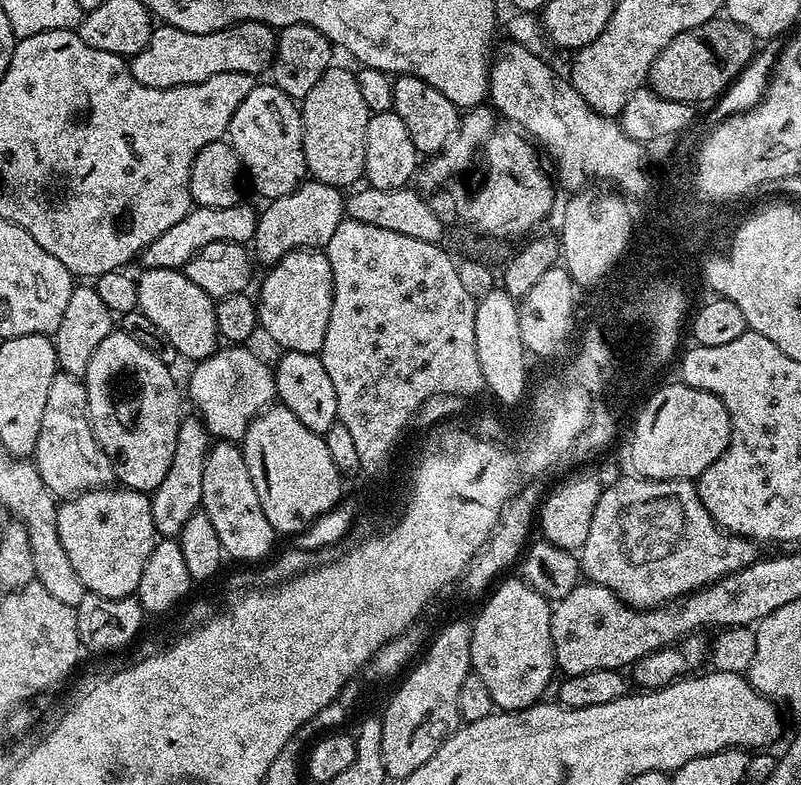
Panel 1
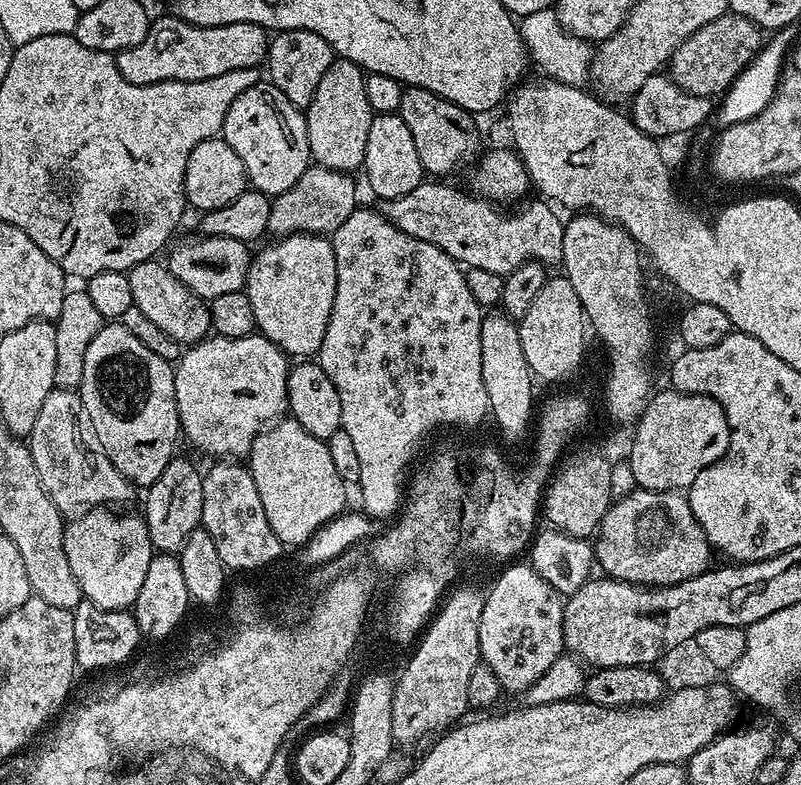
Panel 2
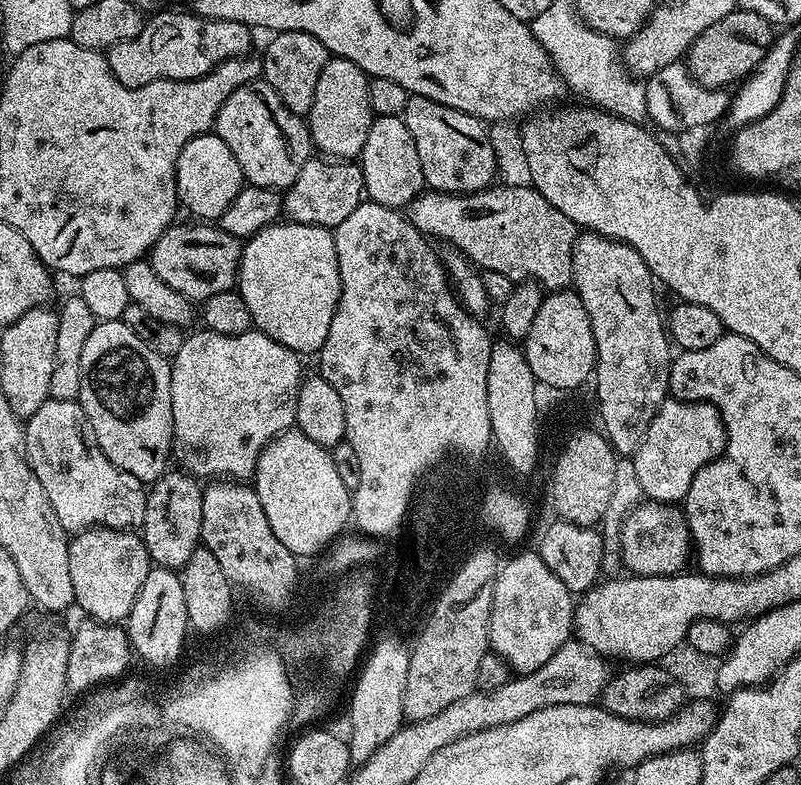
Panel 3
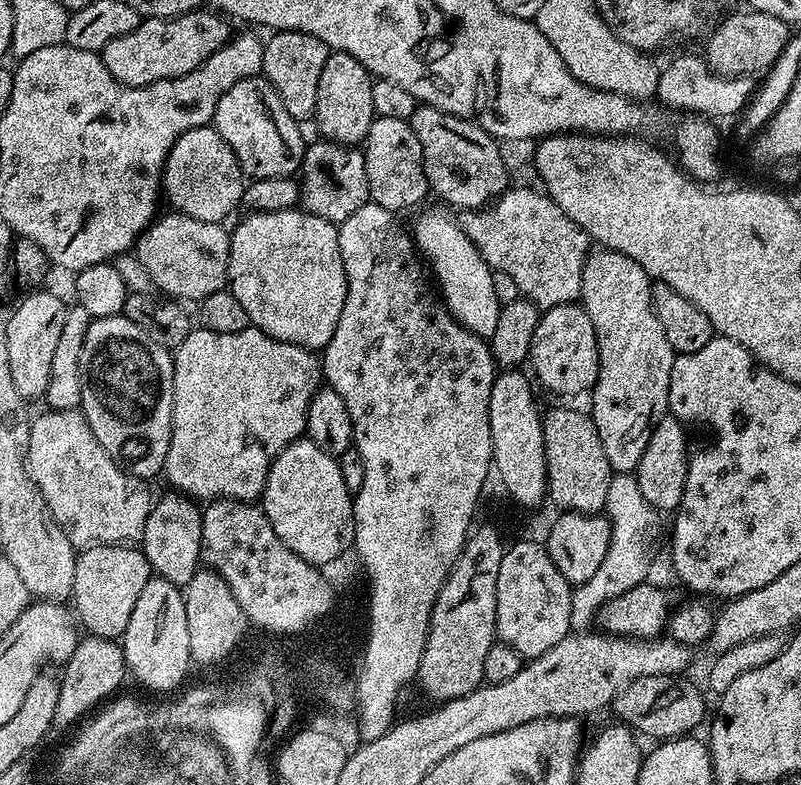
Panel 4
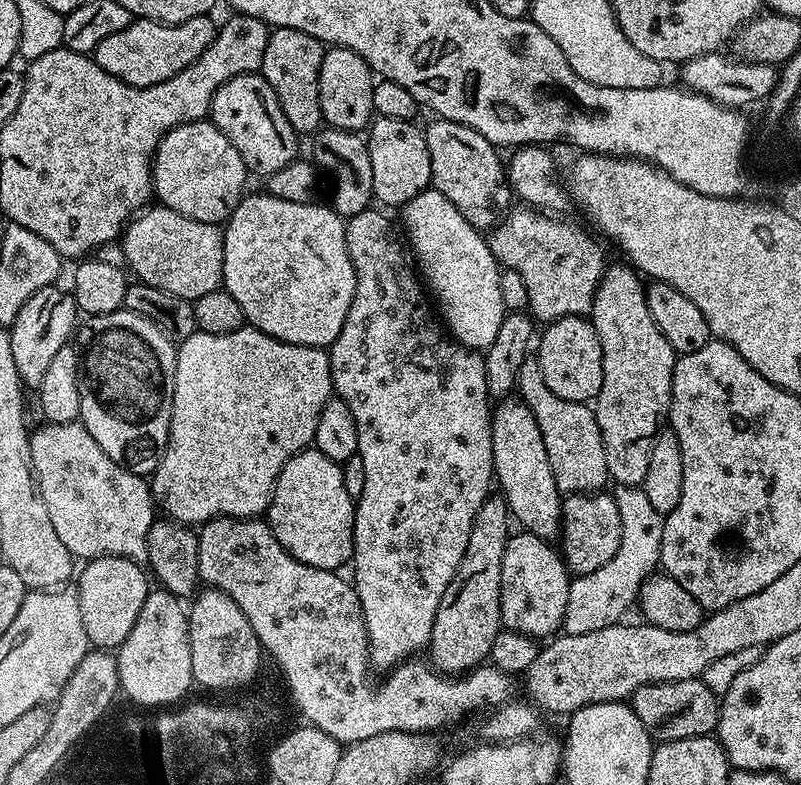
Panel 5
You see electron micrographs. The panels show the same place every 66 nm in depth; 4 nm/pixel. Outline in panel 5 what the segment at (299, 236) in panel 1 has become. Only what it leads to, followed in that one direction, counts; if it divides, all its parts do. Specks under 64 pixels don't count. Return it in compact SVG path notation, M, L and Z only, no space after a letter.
M321 127L311 137L312 153L310 159L325 177L336 183L336 193L330 199L330 206L339 216L357 216L360 212L369 211L374 197L374 169L370 167L370 150L368 141L360 132L351 132L341 128Z

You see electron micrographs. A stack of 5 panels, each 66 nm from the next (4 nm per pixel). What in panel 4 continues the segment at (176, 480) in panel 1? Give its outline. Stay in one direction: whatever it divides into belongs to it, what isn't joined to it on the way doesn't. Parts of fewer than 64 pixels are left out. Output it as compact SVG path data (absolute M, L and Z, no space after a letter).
M168 490L164 497L153 503L150 514L146 518L144 532L140 536L144 556L152 567L155 575L161 576L166 582L183 586L194 578L201 567L202 557L202 508L197 501L187 494Z

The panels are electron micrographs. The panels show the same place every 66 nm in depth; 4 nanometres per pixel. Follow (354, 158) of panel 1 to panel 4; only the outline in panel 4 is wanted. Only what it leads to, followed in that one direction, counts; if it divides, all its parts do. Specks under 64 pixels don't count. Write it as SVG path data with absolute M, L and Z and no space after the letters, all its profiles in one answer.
M329 51L326 66L322 66L322 75L318 77L318 106L314 125L321 137L333 140L336 144L359 145L368 136L368 131L376 116L374 97L370 94L374 77L345 52Z

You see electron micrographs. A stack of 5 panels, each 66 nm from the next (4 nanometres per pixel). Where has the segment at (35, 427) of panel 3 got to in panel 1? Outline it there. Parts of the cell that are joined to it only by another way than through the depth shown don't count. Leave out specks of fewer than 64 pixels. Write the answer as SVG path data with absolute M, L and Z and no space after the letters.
M58 374L50 382L46 406L42 409L42 430L38 430L38 446L34 463L42 482L57 498L79 496L96 488L109 487L116 480L112 463L96 443L88 425L88 392L83 379Z

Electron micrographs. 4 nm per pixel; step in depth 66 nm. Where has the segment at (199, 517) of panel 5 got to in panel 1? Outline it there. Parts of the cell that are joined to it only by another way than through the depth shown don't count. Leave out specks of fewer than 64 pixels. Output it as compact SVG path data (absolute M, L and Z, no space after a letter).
M220 346L215 354L199 361L188 380L186 396L192 399L195 415L203 422L209 437L233 442L243 441L246 430L255 416L260 415L265 408L276 400L276 378L271 367L268 368L251 352L248 346Z

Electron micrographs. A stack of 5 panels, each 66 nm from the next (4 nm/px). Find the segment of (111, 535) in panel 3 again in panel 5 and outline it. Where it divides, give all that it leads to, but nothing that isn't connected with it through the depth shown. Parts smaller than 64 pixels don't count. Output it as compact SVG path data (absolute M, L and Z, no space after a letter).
M100 556L97 560L87 561L83 567L78 572L78 595L89 645L96 650L119 649L120 644L126 642L126 634L134 630L138 610L142 610L142 602L148 597L149 573L125 556Z

